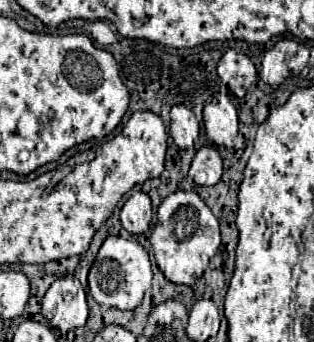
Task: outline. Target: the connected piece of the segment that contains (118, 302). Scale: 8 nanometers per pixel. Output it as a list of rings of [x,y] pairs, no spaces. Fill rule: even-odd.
[[[107,237],[89,269],[91,297],[101,305],[127,311],[127,309],[135,309],[143,301],[145,291],[149,289],[151,289],[149,253],[137,241],[123,239],[123,237]]]

